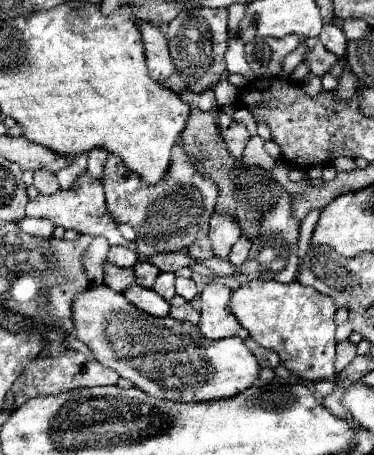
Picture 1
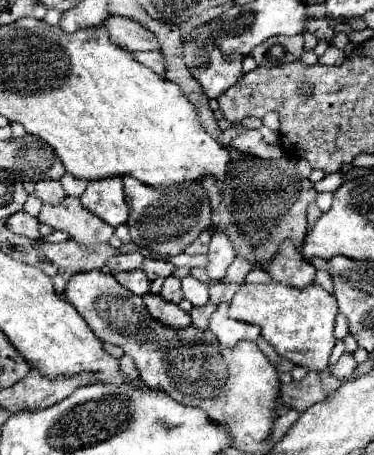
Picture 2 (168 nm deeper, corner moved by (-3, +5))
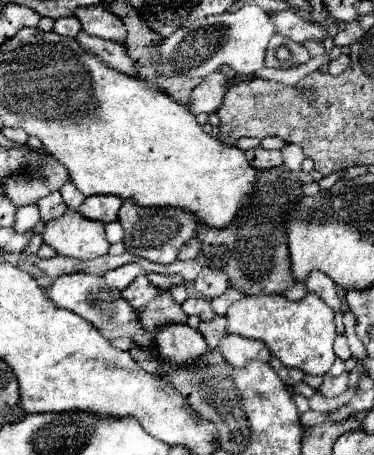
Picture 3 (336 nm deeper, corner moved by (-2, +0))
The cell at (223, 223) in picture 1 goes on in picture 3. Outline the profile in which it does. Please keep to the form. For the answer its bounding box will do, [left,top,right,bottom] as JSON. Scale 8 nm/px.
[193,268,229,300]

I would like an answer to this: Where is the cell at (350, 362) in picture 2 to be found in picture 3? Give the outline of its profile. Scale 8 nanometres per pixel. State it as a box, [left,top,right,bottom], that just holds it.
[319,372,349,398]

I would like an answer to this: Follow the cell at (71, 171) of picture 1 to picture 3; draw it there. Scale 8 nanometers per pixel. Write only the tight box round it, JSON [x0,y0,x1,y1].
[61,182,85,210]

